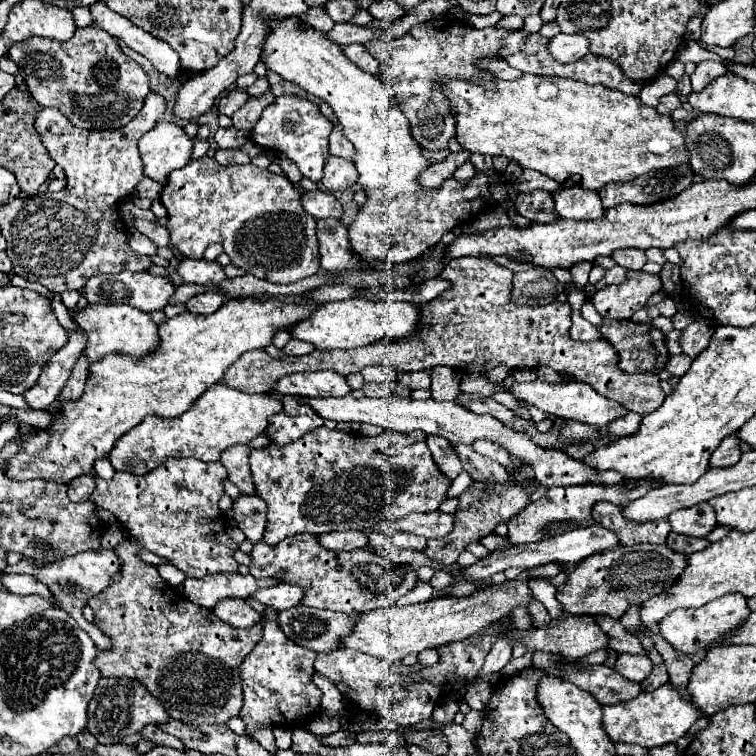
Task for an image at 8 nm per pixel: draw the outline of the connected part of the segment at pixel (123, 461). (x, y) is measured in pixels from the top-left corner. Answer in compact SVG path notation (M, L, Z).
M217 382L195 402L195 406L177 418L147 416L139 426L135 426L135 430L123 434L123 438L115 442L109 460L115 470L127 470L133 474L151 472L167 456L213 462L219 460L219 454L227 446L247 444L257 434L261 434L267 428L269 418L279 414L279 410L283 410L283 402L275 392L245 394L223 382Z

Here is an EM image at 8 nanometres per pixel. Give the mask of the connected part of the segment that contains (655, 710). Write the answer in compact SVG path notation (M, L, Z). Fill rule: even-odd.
M671 682L659 686L653 692L641 692L633 700L625 700L613 706L603 706L603 730L613 742L639 744L645 748L671 744L687 734L687 730L697 722L701 710L691 700L691 694L679 692Z

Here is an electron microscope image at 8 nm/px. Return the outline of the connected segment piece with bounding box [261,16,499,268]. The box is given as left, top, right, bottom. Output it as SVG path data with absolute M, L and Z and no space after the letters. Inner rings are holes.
M295 16L271 22L271 34L263 44L261 60L283 80L295 82L309 94L325 100L343 126L343 134L353 142L353 162L359 172L357 182L363 186L367 200L359 206L347 238L351 252L365 268L371 268L373 262L409 262L419 258L445 232L469 224L481 212L499 206L491 194L495 176L485 172L477 172L467 184L449 178L435 190L419 186L419 174L429 168L429 162L421 154L423 148L411 136L409 120L403 116L393 92L381 78L359 70L347 60L341 46L329 42L323 32L313 28L301 32L299 24Z

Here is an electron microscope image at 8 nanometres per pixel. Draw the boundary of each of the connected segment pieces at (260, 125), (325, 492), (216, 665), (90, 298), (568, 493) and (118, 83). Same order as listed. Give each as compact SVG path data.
M283 96L275 104L267 106L251 130L253 142L263 146L265 150L285 152L291 158L303 176L319 182L323 176L323 162L329 156L329 134L333 124L321 114L319 106L307 98L299 96Z
M319 426L317 430L311 430L309 434L305 434L303 438L291 442L291 444L285 444L285 446L277 446L277 444L269 444L265 448L259 448L259 450L253 450L251 452L251 474L253 474L253 484L255 484L255 490L257 490L257 496L263 498L267 502L267 528L263 532L263 540L261 544L267 544L267 546L277 546L281 540L289 538L289 536L297 536L297 534L325 534L325 532L335 532L335 530L367 530L367 528L377 528L379 522L383 520L399 520L407 514L413 514L413 512L433 512L441 506L441 502L447 498L447 490L451 486L451 480L437 468L429 448L427 448L427 442L425 442L425 434L421 430L413 430L413 432L407 432L407 434L401 434L401 432L393 432L393 430L385 430L383 434L379 436L363 436L363 434L353 434L353 432L339 432L339 430L329 430L325 426Z
M123 540L115 548L119 558L123 558L123 574L119 574L119 578L115 578L115 582L107 586L103 594L97 594L89 602L97 616L97 626L113 642L113 648L109 652L97 652L95 666L99 666L103 676L127 676L141 682L145 690L157 698L165 712L175 720L181 720L185 724L227 724L229 718L239 716L239 710L243 706L239 666L263 636L261 622L253 628L227 626L211 610L195 606L177 588L161 580L157 566L151 566L139 558L143 550L145 548L139 546L137 540Z
M123 270L121 274L97 274L97 276L93 276L91 280L87 280L87 284L81 292L83 292L85 302L89 302L89 304L129 304L137 310L153 312L153 310L163 310L167 306L169 296L175 292L175 286L163 276L153 276L149 272Z
M587 484L587 486L561 486L561 488L551 488L547 490L545 496L541 496L537 502L531 502L525 510L521 510L519 514L515 514L507 526L509 526L509 542L511 544L529 544L529 542L537 542L543 540L541 530L547 522L561 522L561 520L569 520L575 522L577 526L589 526L589 524L597 524L591 518L591 506L597 500L607 500L613 502L617 506L623 506L627 500L627 494L633 490L633 486L595 486L595 484Z
M95 24L87 28L77 28L75 36L65 42L39 36L15 42L7 54L19 66L19 76L27 82L33 98L43 106L59 108L79 128L113 130L125 126L129 118L133 118L133 114L141 110L145 96L151 92L149 76L143 72L143 68L133 58L129 58L105 30Z

